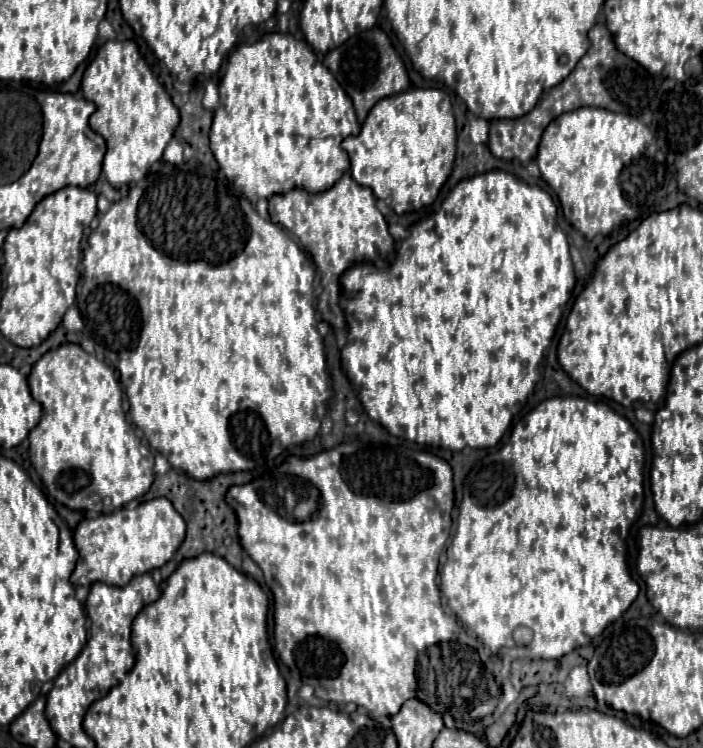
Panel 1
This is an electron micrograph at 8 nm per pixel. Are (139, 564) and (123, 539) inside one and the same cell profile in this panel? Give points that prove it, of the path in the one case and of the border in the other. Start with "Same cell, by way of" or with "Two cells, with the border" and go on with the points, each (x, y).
Same cell, by way of (134, 562)

